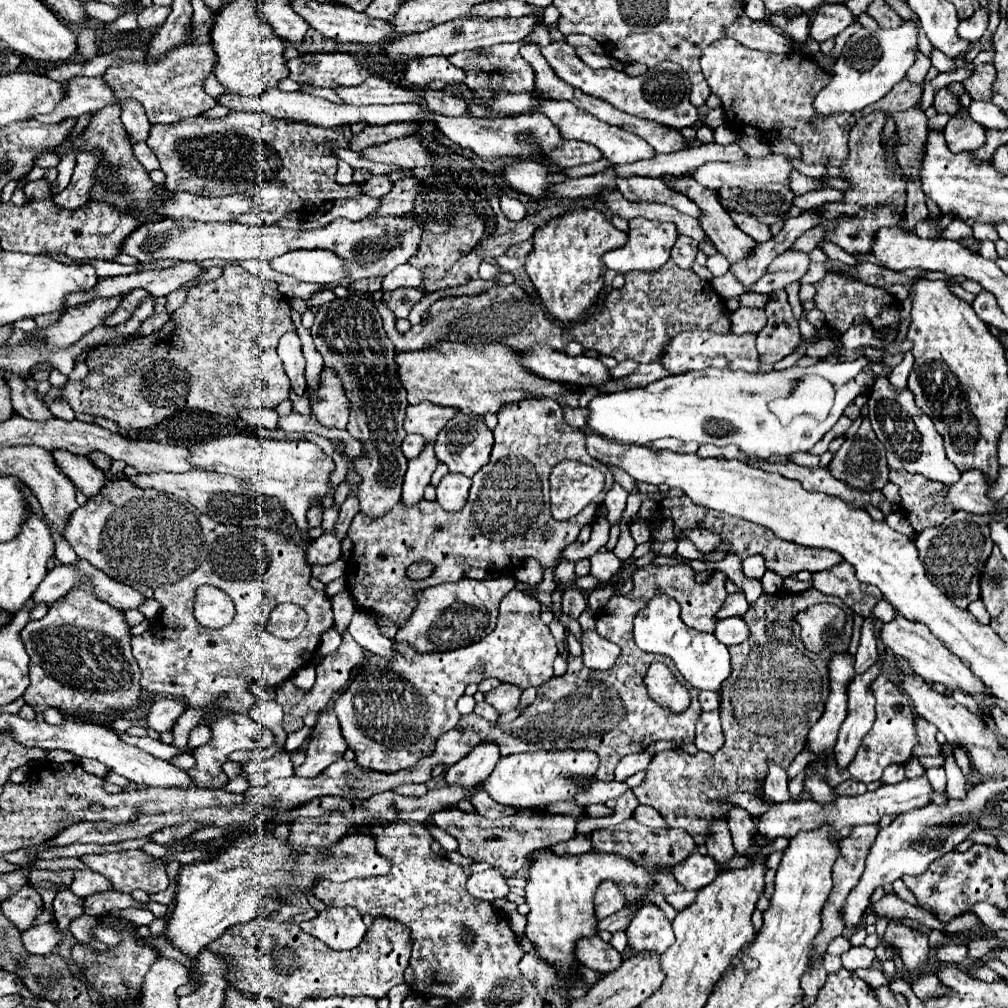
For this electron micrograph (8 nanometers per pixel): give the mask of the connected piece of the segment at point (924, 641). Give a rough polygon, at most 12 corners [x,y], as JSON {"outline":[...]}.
{"outline":[[896,614],[880,638],[926,682],[994,698],[928,628]]}

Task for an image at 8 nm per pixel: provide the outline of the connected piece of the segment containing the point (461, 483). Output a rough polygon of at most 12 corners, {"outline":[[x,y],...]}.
{"outline":[[448,472],[436,486],[444,510],[460,510],[472,480]]}

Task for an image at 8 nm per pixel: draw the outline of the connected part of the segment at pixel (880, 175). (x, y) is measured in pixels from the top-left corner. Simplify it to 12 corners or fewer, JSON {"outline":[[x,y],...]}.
{"outline":[[866,118],[850,132],[846,214],[826,236],[846,252],[868,252],[882,226],[896,226],[906,202],[904,172],[886,170],[878,134]]}

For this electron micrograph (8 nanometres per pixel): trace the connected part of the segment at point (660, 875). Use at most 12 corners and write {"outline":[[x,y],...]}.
{"outline":[[634,818],[592,832],[598,852],[648,870],[648,892],[684,890],[670,868],[696,850],[680,828],[652,832]]}

